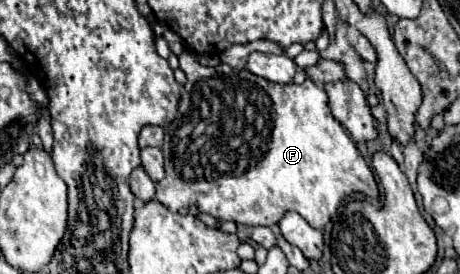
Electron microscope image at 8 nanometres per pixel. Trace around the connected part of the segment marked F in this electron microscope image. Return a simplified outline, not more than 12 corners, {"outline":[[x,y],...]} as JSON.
{"outline":[[184,51],[156,199],[322,229],[372,169],[320,85]]}

